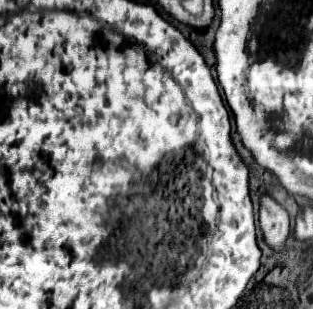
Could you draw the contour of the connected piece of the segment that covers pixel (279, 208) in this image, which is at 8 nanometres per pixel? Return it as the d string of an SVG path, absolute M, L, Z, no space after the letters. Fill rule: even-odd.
M263 193L259 197L259 221L263 229L265 241L273 249L283 249L285 239L289 235L289 215L281 203L277 203L271 195Z

